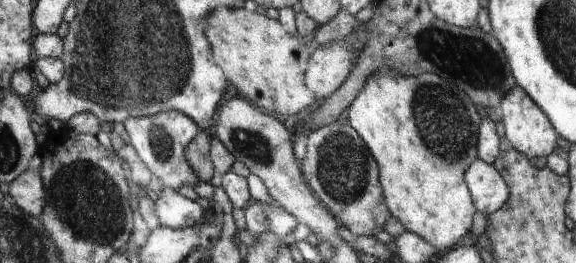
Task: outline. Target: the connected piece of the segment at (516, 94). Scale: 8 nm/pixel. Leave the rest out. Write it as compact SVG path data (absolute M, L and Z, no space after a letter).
M517 85L502 98L498 112L504 123L505 137L516 151L529 158L546 157L554 151L557 130L540 105L522 87Z

